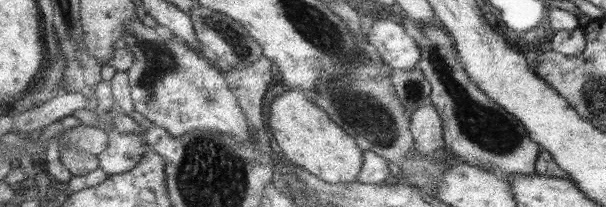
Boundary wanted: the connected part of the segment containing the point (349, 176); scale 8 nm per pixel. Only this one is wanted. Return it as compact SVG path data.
M302 90L283 91L280 95L277 95L269 105L269 119L267 121L269 121L271 137L275 139L285 159L291 164L302 168L310 175L317 176L318 179L325 181L325 183L331 183L331 185L357 183L355 179L362 170L361 148L358 147L351 135L330 120L321 108L308 100Z

